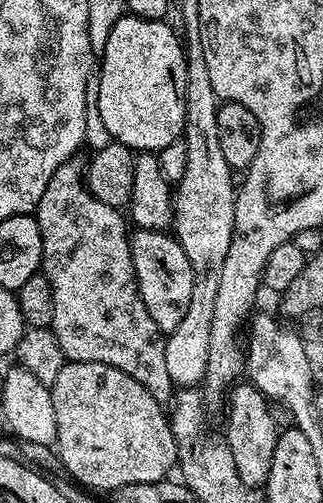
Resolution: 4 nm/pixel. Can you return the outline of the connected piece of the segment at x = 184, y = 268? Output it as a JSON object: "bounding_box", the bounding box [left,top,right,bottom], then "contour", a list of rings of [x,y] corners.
{"bounding_box":[129,228,191,334],"contour":[[[137,228],[132,233],[129,245],[143,306],[147,306],[147,314],[151,314],[151,322],[155,322],[158,330],[163,334],[171,333],[179,322],[183,322],[187,306],[191,306],[191,262],[187,262],[187,254],[183,254],[183,246],[179,246],[176,235],[165,230],[156,232]]]}

